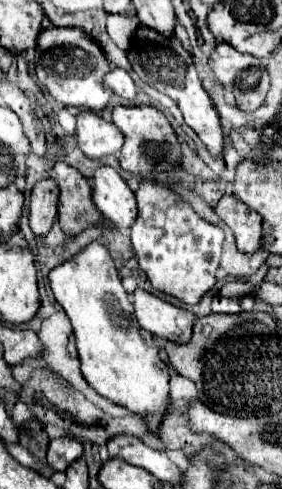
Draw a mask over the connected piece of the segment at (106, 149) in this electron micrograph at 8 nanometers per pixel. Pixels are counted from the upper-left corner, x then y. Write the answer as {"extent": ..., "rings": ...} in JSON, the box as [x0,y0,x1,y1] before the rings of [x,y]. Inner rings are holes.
{"extent":[77,110,123,160],"rings":[[[91,110],[77,114],[77,144],[85,156],[99,160],[109,154],[117,154],[123,146],[123,134],[113,122],[105,122]]]}

